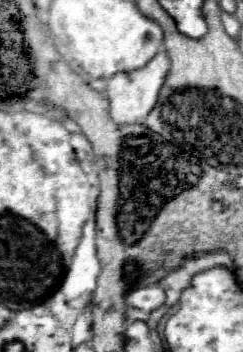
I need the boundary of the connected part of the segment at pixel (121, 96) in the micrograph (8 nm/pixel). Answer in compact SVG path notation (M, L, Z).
M163 32L163 42L159 46L157 56L151 62L147 62L143 68L131 70L131 72L117 72L109 80L107 98L111 102L111 118L117 124L135 124L135 122L143 120L159 100L159 92L161 92L163 80L167 76L167 68L169 68L169 60L167 60L167 50L165 50L165 32Z

